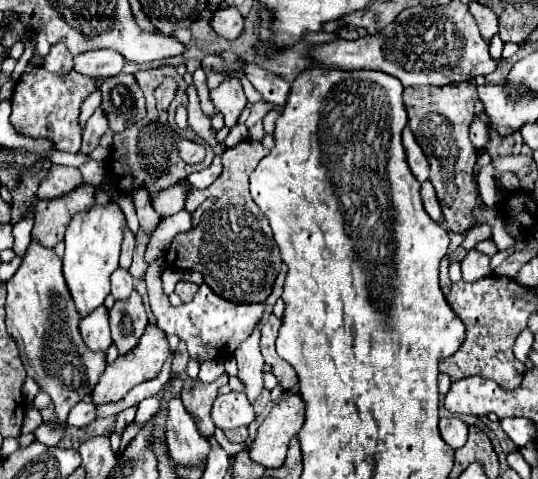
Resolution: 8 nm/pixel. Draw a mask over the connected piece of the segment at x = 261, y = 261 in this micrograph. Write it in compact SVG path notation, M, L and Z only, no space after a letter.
M243 140L237 146L227 148L223 152L221 176L203 190L187 190L185 210L189 214L197 208L191 206L191 200L203 202L213 198L213 206L203 212L201 222L195 228L177 234L169 246L169 258L165 254L165 260L169 260L173 268L201 272L205 276L205 284L231 302L263 302L271 294L273 280L281 268L281 256L269 222L249 194L249 174L267 154L269 150L255 140Z

